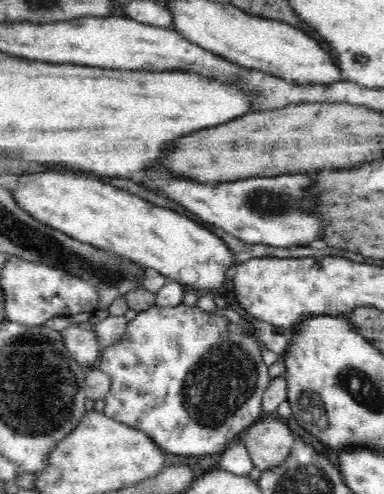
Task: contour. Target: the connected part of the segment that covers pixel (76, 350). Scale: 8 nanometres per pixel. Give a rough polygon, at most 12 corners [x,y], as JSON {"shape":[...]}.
{"shape":[[78,324],[61,331],[69,355],[90,367],[100,356],[97,335]]}

